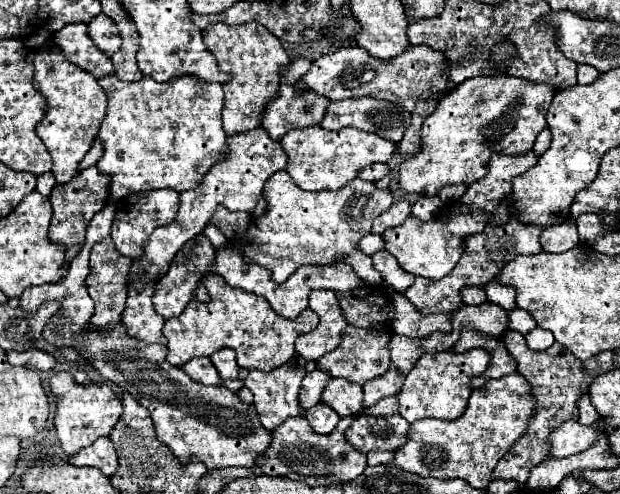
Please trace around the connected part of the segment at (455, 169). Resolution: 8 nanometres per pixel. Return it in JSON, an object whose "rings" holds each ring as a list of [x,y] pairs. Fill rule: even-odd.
{"rings":[[[507,75],[477,77],[457,85],[441,99],[437,111],[423,121],[421,151],[401,163],[399,169],[401,191],[433,197],[445,185],[469,185],[483,179],[489,171],[489,157],[493,153],[529,153],[537,135],[547,127],[545,115],[553,95],[555,89],[547,83],[533,83]]]}

